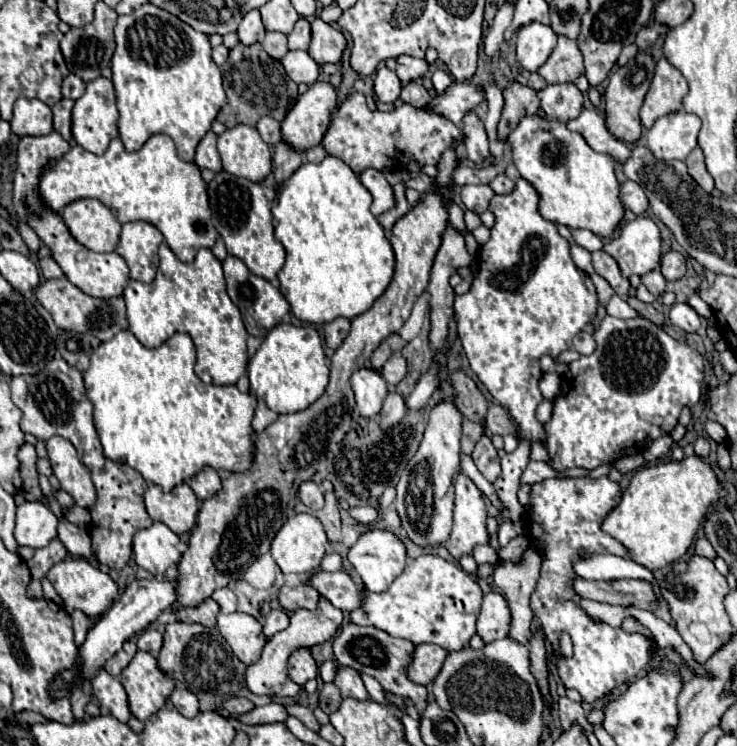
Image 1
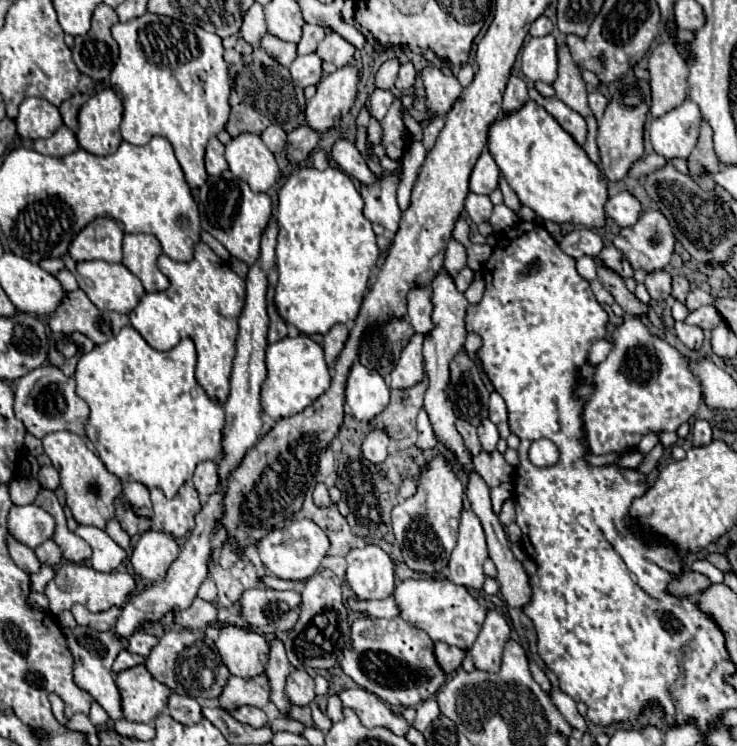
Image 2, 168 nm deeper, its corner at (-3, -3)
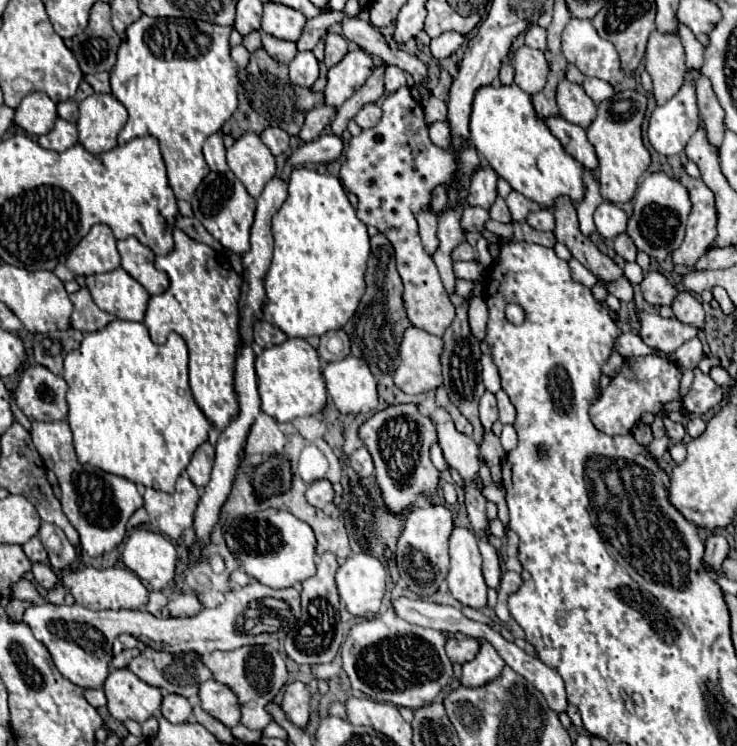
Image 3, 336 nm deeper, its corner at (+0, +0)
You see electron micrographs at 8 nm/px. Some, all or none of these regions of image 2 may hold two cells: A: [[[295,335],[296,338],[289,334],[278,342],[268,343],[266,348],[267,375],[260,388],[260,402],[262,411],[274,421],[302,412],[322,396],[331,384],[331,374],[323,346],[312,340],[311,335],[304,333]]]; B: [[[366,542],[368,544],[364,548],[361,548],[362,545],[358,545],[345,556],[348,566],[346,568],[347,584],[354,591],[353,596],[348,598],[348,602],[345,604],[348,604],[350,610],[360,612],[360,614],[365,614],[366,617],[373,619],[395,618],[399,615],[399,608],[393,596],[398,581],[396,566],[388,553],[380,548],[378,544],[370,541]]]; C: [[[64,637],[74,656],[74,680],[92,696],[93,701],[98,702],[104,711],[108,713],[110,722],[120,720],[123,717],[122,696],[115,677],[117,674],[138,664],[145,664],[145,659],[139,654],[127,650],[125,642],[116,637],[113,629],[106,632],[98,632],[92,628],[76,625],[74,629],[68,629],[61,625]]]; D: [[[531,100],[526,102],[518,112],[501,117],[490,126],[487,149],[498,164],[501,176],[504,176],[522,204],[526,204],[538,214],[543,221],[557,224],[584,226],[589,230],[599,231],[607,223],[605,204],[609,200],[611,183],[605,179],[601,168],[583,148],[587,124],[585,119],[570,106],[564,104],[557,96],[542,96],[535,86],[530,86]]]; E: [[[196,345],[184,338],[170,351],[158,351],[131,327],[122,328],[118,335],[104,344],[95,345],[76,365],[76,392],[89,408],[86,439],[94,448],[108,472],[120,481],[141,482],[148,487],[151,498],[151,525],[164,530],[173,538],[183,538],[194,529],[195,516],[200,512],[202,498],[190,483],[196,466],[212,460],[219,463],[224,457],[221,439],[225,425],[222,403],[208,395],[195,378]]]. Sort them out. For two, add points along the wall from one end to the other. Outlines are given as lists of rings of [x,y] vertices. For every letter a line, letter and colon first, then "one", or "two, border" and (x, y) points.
A: one
B: two, border (354, 594), (366, 599), (383, 599), (392, 595)
C: two, border (125, 645), (112, 662), (112, 671), (116, 675)
D: two, border (531, 100), (533, 99), (539, 103), (582, 145)
E: two, border (189, 482), (185, 482), (171, 498), (158, 487), (153, 486), (149, 489)

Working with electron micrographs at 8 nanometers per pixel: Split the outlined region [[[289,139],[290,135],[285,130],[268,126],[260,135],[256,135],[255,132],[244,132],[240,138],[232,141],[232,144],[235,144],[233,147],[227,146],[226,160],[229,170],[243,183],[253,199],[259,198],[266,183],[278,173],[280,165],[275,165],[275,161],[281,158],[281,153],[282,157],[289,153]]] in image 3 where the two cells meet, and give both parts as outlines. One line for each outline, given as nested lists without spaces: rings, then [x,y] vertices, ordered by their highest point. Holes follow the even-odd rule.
[[[268,126],[260,133],[261,141],[269,148],[269,151],[273,153],[277,158],[281,158],[287,155],[290,150],[289,139],[290,135],[285,130],[276,126]]]
[[[244,132],[227,146],[226,160],[229,170],[243,183],[253,199],[259,198],[267,182],[278,173],[278,158],[269,151],[255,132]]]

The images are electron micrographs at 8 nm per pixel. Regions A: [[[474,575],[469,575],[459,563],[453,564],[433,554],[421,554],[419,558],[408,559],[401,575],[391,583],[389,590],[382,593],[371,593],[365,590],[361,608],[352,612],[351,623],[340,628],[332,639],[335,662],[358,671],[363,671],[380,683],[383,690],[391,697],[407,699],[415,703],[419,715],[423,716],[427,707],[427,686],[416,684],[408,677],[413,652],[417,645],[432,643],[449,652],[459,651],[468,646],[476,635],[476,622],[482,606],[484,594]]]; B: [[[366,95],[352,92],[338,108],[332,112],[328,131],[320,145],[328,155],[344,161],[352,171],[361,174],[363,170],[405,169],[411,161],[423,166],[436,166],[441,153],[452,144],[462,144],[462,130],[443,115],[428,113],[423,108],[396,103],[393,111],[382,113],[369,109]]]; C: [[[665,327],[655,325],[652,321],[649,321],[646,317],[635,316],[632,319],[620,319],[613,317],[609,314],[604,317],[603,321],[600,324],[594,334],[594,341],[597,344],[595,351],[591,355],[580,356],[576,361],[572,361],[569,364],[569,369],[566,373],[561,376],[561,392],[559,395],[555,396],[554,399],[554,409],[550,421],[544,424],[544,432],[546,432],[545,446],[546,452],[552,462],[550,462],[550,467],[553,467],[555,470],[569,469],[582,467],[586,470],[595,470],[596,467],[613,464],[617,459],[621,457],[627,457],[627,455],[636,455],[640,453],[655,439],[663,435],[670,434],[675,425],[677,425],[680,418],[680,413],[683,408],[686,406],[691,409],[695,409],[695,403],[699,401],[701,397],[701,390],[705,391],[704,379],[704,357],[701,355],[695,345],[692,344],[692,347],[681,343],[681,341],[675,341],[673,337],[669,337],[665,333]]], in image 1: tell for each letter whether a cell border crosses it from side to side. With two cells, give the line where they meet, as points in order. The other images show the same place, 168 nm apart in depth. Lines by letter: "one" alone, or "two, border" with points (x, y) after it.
A: two, border (351, 622), (359, 625), (375, 626), (393, 636), (406, 638), (415, 646)
B: one
C: one

